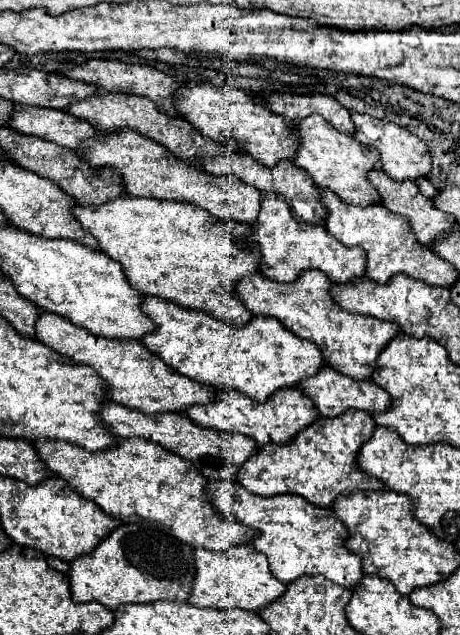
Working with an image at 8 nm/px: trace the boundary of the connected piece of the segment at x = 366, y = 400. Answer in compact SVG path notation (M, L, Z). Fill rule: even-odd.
M328 366L320 368L318 374L314 374L310 378L304 378L300 382L300 392L304 396L310 396L310 400L314 402L316 410L322 416L338 416L338 414L346 412L348 408L366 410L366 412L382 412L382 410L386 410L390 406L390 396L386 396L386 392L382 388L378 388L374 382L370 382L370 380L354 380L350 376L334 372Z

